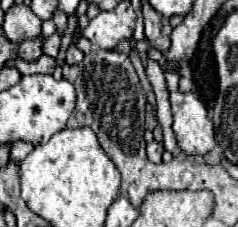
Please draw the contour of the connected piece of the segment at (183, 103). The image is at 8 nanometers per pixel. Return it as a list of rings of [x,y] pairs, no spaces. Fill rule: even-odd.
[[[154,46],[148,48],[148,58],[160,62],[166,74],[168,90],[170,90],[170,104],[172,104],[172,130],[178,140],[178,146],[182,148],[184,154],[188,156],[204,156],[208,154],[216,142],[214,142],[214,128],[208,118],[206,106],[192,94],[192,92],[180,92],[178,90],[178,74],[172,72],[170,64],[164,62],[162,52],[156,50]]]

